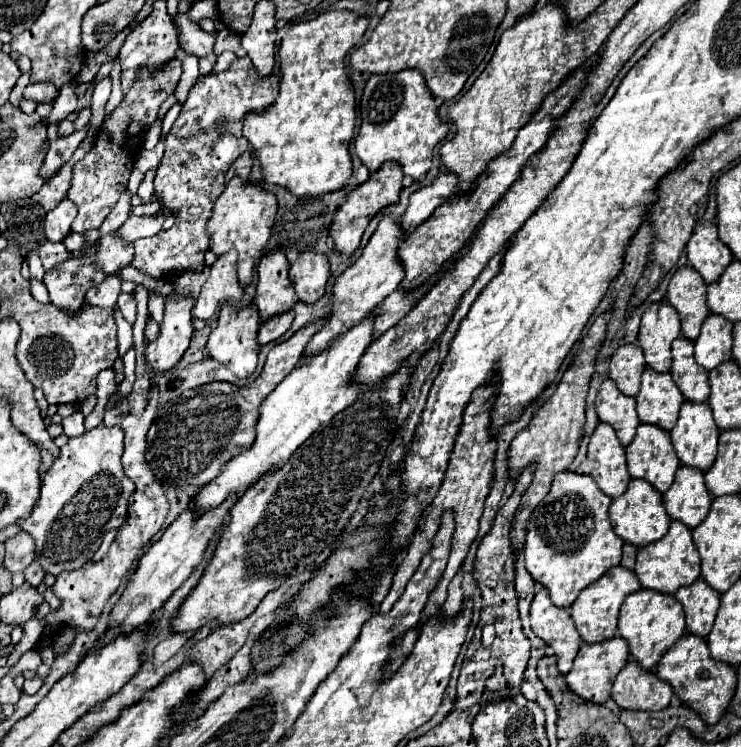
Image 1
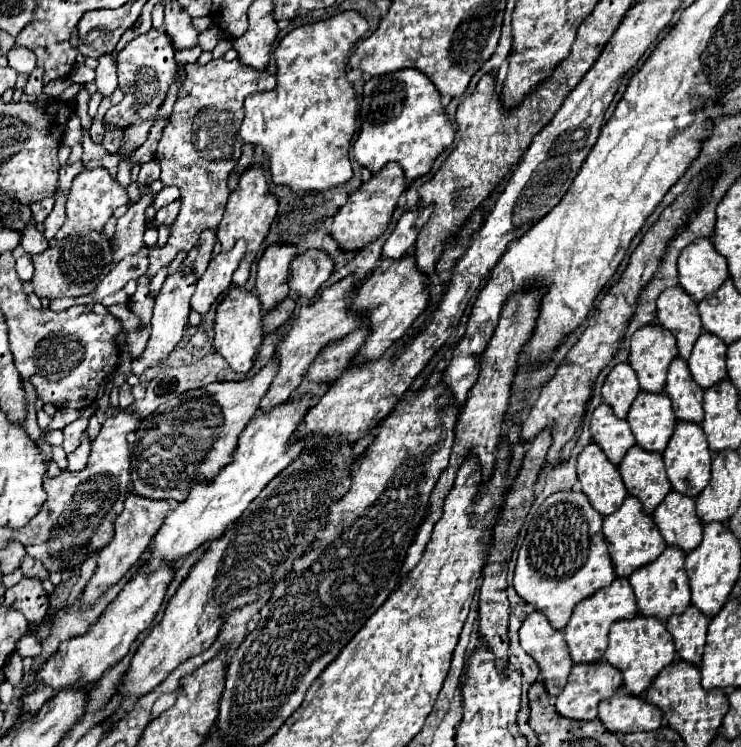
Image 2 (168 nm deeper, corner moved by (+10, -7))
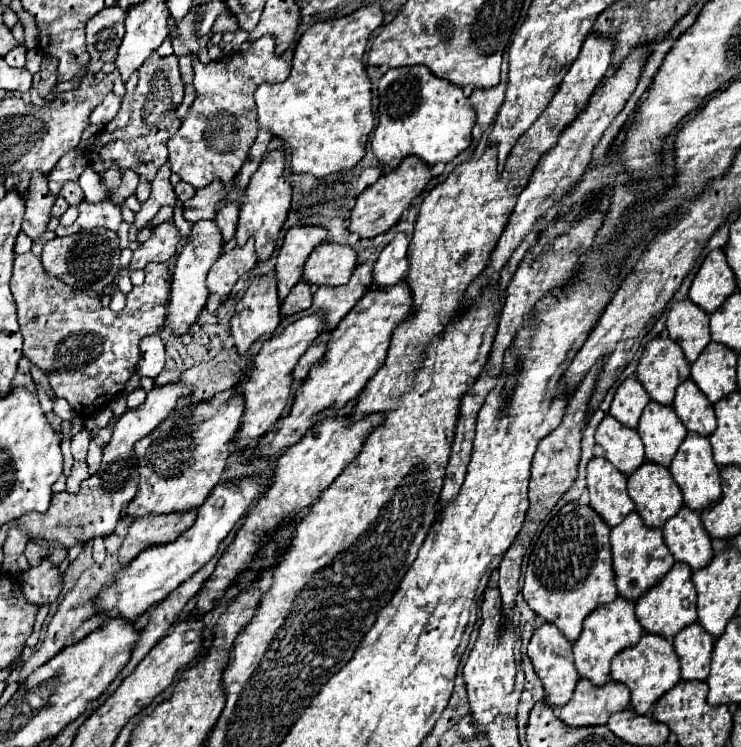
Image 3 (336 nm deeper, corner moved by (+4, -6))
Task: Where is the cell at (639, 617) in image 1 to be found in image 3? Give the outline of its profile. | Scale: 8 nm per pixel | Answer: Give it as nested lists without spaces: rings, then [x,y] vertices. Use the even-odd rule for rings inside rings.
[[[644,634],[636,646],[622,650],[612,660],[610,678],[614,682],[626,684],[632,694],[632,702],[630,702],[632,708],[638,714],[646,714],[662,694],[666,694],[670,688],[674,688],[680,682],[678,656],[674,654],[674,648],[666,638],[656,634]]]

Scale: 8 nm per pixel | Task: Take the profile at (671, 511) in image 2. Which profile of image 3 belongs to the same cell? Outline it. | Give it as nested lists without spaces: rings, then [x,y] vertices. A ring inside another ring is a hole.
[[[686,506],[666,522],[662,534],[674,560],[688,564],[692,570],[702,570],[714,558],[712,540],[700,522],[700,514]]]

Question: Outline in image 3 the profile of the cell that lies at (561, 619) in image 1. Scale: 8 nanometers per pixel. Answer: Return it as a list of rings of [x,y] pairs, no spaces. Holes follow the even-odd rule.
[[[546,622],[544,626],[540,626],[534,632],[534,636],[532,636],[530,644],[528,644],[528,656],[532,660],[536,676],[540,678],[540,682],[542,682],[542,686],[546,690],[546,702],[552,704],[552,706],[568,704],[580,676],[578,676],[576,666],[572,662],[572,644],[564,638],[564,634],[554,624]]]

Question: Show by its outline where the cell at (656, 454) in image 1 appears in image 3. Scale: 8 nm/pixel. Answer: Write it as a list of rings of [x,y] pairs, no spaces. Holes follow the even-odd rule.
[[[644,462],[628,476],[628,494],[648,528],[660,530],[684,506],[682,492],[672,480],[670,470],[652,462]]]

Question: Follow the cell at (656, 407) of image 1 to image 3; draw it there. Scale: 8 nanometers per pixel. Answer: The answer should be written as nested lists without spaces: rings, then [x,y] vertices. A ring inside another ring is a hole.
[[[650,402],[644,408],[636,430],[644,442],[646,460],[660,466],[670,466],[678,446],[688,434],[682,420],[678,420],[674,408],[662,406],[658,402]]]

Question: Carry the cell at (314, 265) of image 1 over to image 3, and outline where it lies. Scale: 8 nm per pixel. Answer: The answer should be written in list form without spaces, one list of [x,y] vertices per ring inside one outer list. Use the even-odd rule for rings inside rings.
[[[336,242],[316,246],[304,266],[302,280],[310,286],[340,286],[350,280],[356,266],[356,250]]]

